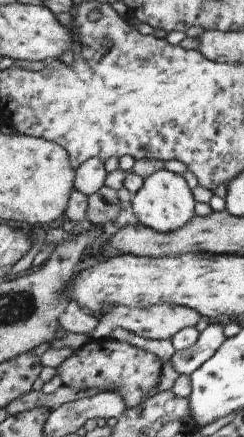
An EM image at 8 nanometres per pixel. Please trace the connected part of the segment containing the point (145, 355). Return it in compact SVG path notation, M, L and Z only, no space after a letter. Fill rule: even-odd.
M93 339L91 342L85 344L74 351L73 355L69 357L59 367L59 374L63 380L63 384L77 388L79 390L107 390L119 392L127 404L128 408L138 407L159 384L161 384L161 374L163 374L163 360L152 352L147 352L139 347L132 346L129 343L120 342L115 339Z

